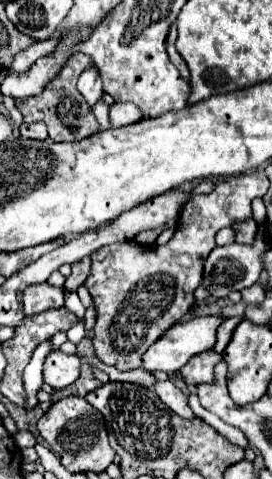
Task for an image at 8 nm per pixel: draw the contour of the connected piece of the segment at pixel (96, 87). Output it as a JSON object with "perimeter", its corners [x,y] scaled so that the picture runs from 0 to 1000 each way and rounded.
{"perimeter":[[[346,142],[316,146],[316,150],[294,159],[294,167],[287,167],[287,188],[294,188],[301,200],[316,205],[316,217],[338,225],[338,221],[375,205],[375,196],[382,196],[368,154],[360,154]]]}

